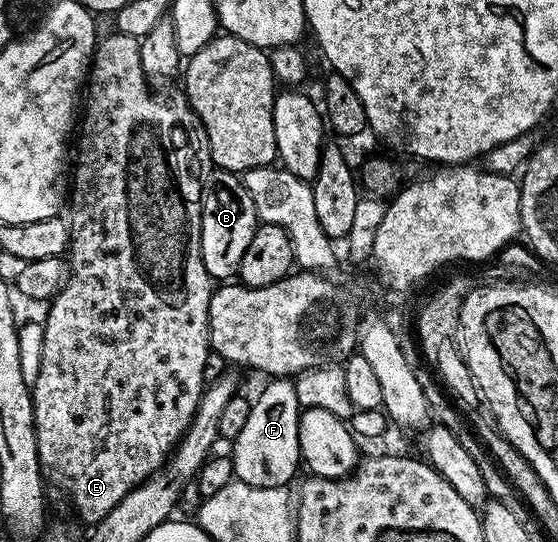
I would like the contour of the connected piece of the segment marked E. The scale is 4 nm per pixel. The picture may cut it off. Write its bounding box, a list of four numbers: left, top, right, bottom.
[30,34,214,525]

